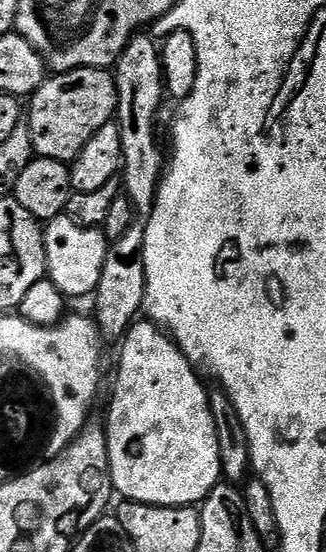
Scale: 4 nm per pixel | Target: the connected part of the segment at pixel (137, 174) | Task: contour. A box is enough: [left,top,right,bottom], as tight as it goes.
[92,34,164,341]

